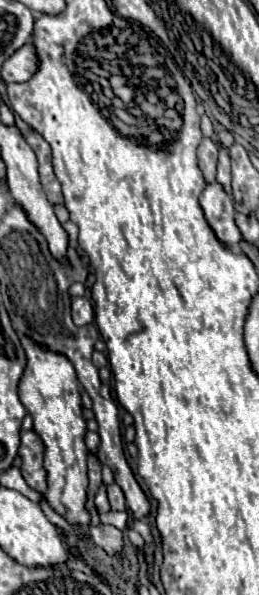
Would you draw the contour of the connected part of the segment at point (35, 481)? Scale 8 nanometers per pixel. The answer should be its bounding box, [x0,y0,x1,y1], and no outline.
[19,431,47,493]

